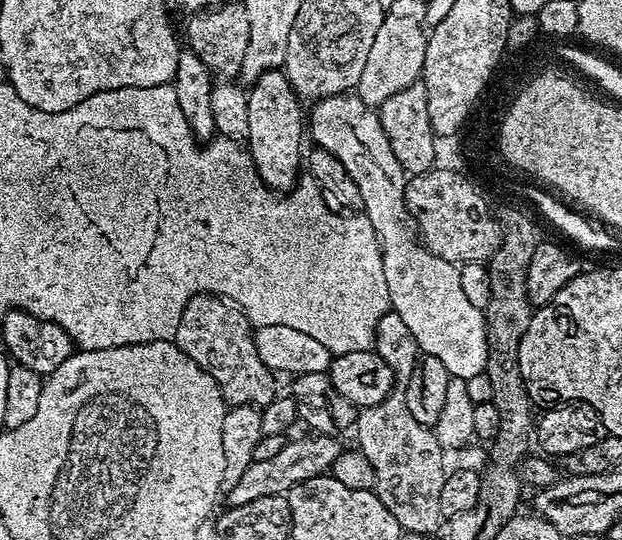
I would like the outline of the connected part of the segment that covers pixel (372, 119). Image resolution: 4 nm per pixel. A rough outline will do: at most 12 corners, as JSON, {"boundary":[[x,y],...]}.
{"boundary":[[313,103],[308,134],[360,188],[393,313],[451,378],[486,368],[460,269],[422,245],[377,109]]}

